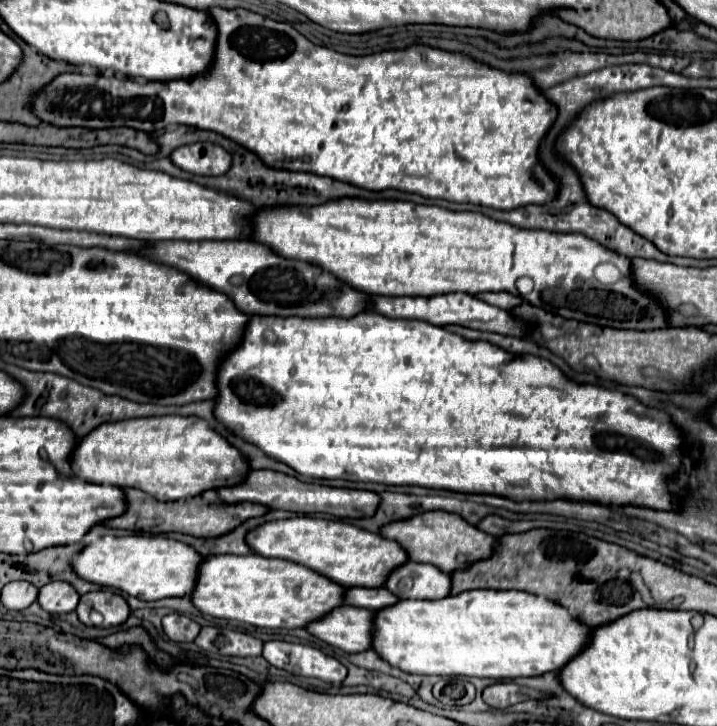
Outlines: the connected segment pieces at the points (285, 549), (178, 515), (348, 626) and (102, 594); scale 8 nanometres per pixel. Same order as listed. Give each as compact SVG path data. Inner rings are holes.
M295 517L265 523L247 535L247 543L255 553L263 557L295 561L313 571L319 571L321 575L343 587L381 587L383 577L387 577L387 573L391 573L395 565L409 561L407 553L403 553L403 547L399 547L391 539L379 537L377 533L369 533L351 523L313 517Z
M123 489L127 493L127 513L109 519L105 525L107 527L117 527L117 529L131 529L131 531L147 531L147 533L187 533L193 537L221 537L231 533L235 527L245 523L247 519L261 517L269 511L269 507L259 505L259 503L221 503L221 499L215 495L215 491L205 491L193 499L187 501L157 501L155 497L139 491L139 489Z
M343 605L323 621L315 621L307 627L309 633L321 641L339 647L347 653L361 653L371 649L371 617L375 611Z
M111 589L91 591L91 593L81 595L81 601L77 605L77 615L85 625L91 625L89 613L93 609L103 615L103 627L117 627L117 625L125 623L129 613L131 613L123 595L115 593Z

